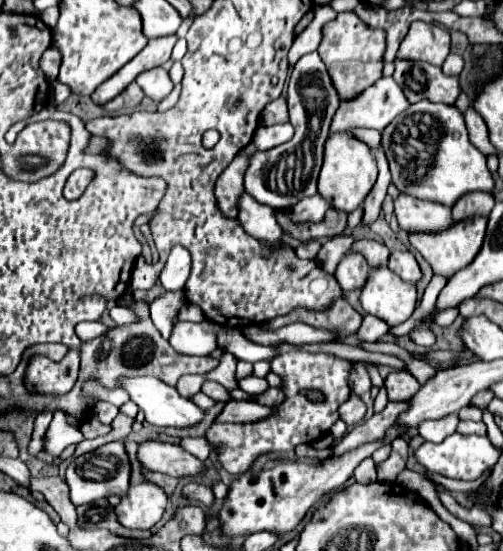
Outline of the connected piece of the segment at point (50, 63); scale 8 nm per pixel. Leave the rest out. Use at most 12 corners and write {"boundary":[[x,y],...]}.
{"boundary":[[46,49],[40,69],[48,81],[56,81],[60,51]]}

